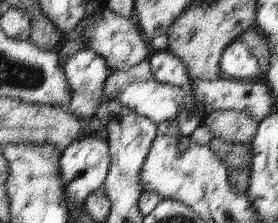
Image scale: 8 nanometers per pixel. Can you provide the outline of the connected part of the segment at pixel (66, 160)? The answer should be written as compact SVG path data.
M84 134L76 142L72 142L59 161L62 165L63 184L68 186L68 203L71 204L74 200L82 206L88 194L103 187L110 170L110 162L107 141Z

